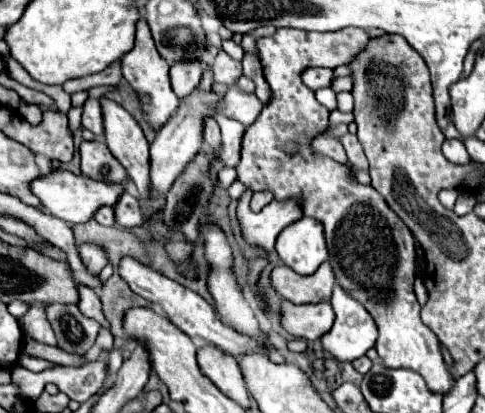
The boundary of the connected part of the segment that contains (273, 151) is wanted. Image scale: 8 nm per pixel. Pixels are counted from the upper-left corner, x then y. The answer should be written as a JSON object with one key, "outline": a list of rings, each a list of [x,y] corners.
{"outline":[[[279,28],[273,36],[257,40],[263,74],[273,90],[273,100],[243,136],[237,176],[251,192],[271,190],[275,200],[301,198],[303,214],[313,216],[325,228],[329,264],[335,270],[339,286],[367,308],[379,328],[375,350],[383,364],[389,368],[411,368],[425,378],[433,392],[447,394],[455,380],[445,368],[437,336],[419,318],[421,306],[413,292],[415,248],[413,240],[407,238],[407,226],[371,186],[349,178],[347,164],[315,154],[311,148],[313,138],[329,128],[329,110],[317,102],[315,92],[303,84],[301,74],[313,66],[337,68],[353,62],[367,48],[367,40],[369,36],[361,28],[343,28],[325,34]]]}

